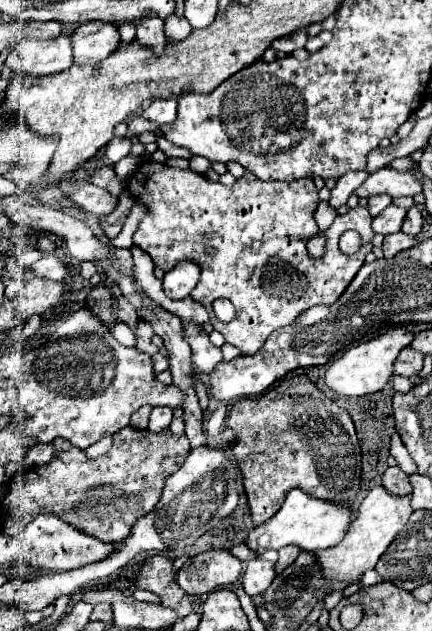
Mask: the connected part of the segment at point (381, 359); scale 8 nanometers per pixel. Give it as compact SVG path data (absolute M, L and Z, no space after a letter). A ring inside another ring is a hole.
M394 328L378 338L352 346L340 358L336 358L326 370L326 378L324 378L326 390L338 396L366 396L382 390L392 376L392 364L398 352L406 348L412 342L412 338L414 338L414 332L410 332L408 328Z

